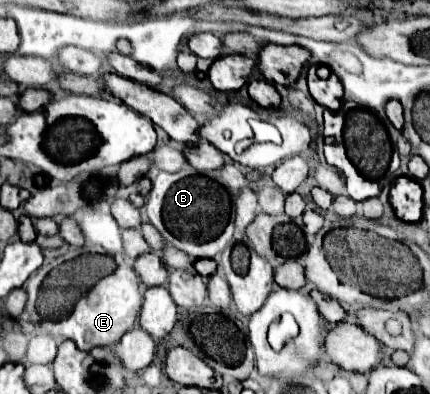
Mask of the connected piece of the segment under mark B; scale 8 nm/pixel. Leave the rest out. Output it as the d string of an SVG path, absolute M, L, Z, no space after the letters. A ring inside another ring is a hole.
M185 168L175 174L159 172L147 196L145 212L149 222L161 232L167 244L187 252L195 260L215 258L219 252L225 250L225 246L233 238L231 226L227 226L231 220L231 198L227 190L219 182L199 172L193 172L191 168ZM169 224L193 224L193 226L169 226Z

